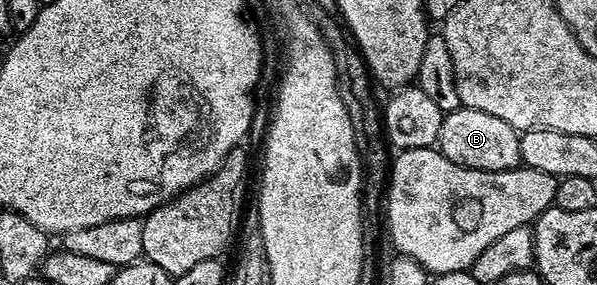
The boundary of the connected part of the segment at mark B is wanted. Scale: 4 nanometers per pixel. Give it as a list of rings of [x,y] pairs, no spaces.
[[[460,107],[444,116],[437,148],[458,165],[468,165],[481,171],[505,171],[520,168],[520,136],[520,130],[509,127],[509,123],[505,123],[505,119],[497,119],[497,115],[485,115],[485,111]]]

